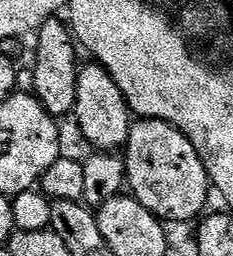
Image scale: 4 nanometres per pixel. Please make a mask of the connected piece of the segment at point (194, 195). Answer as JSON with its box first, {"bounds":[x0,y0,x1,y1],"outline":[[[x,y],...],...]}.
{"bounds":[123,119,211,225],"outline":[[[138,119],[129,129],[129,140],[123,149],[123,159],[128,191],[139,203],[147,206],[147,210],[151,210],[151,214],[155,214],[158,220],[170,225],[181,224],[184,220],[196,221],[206,211],[205,203],[209,200],[209,192],[211,193],[207,170],[192,142],[167,121]]]}

